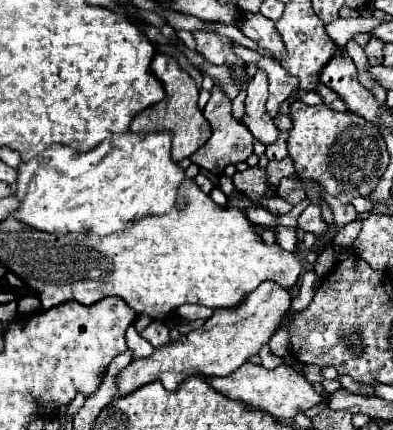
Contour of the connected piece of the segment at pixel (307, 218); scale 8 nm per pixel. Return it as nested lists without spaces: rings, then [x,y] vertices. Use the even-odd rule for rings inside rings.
[[[307,205],[307,209],[297,219],[297,227],[303,231],[311,231],[315,235],[321,235],[327,231],[327,225],[321,219],[321,209],[317,205]]]

